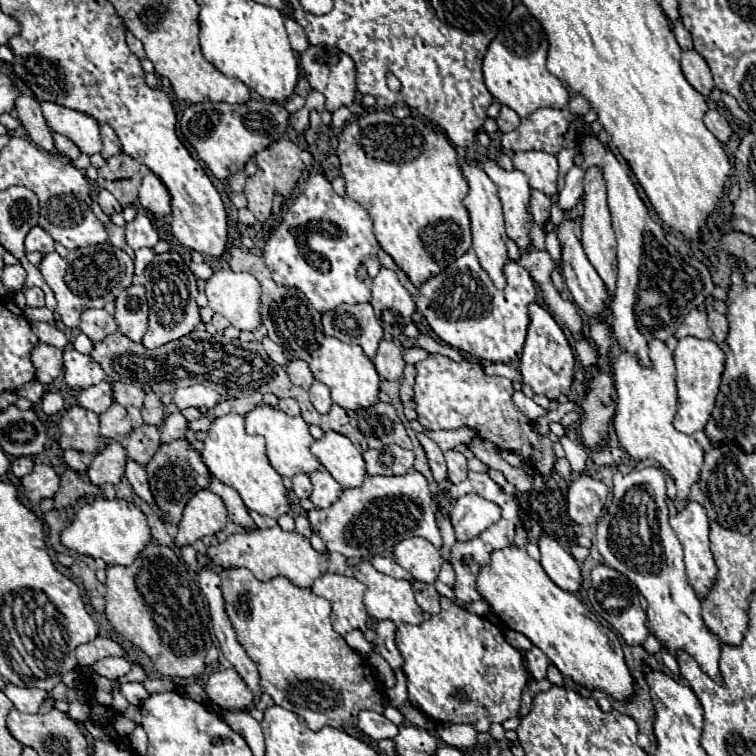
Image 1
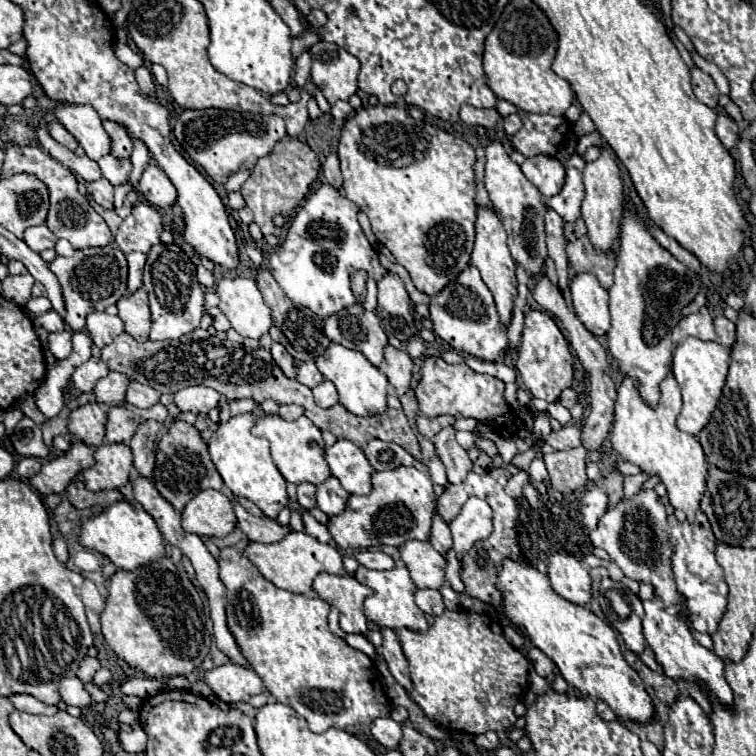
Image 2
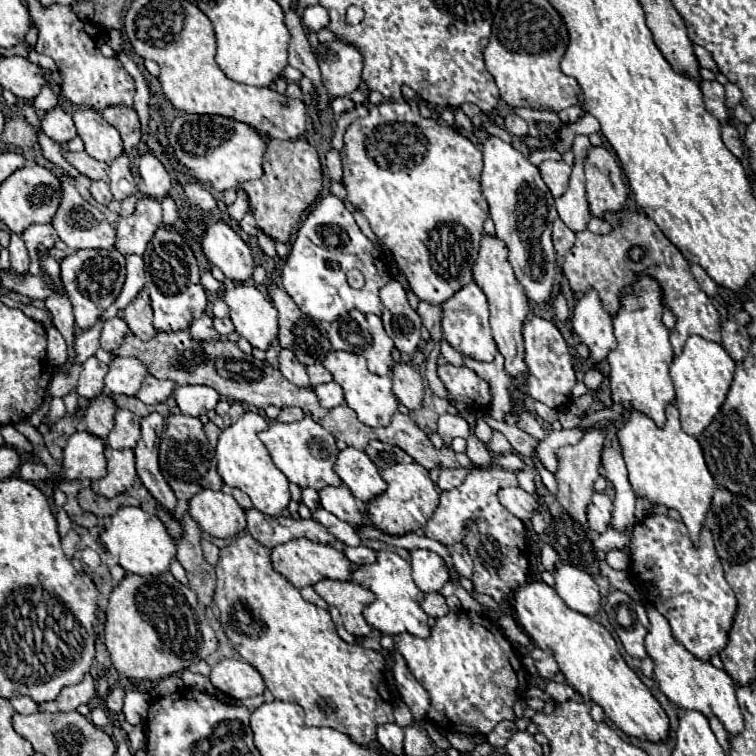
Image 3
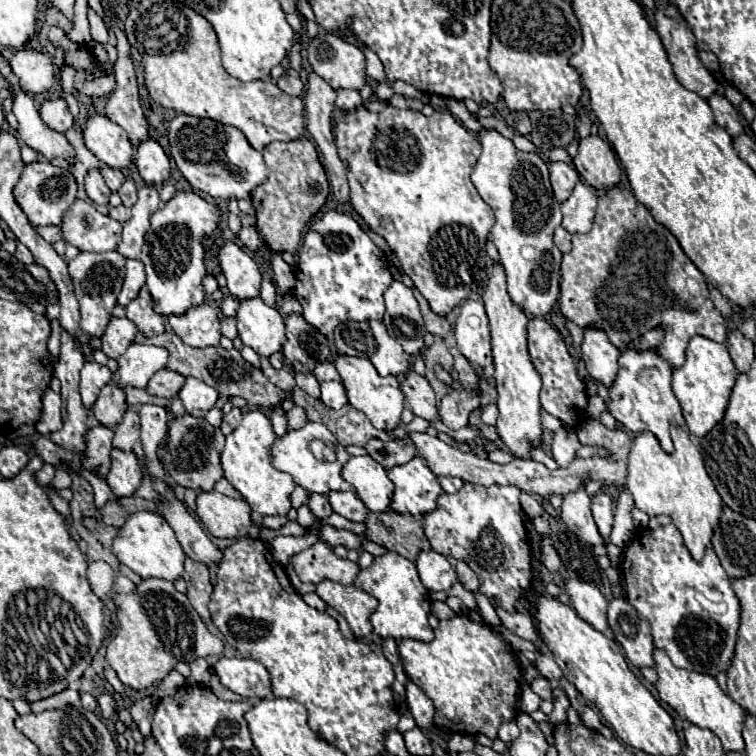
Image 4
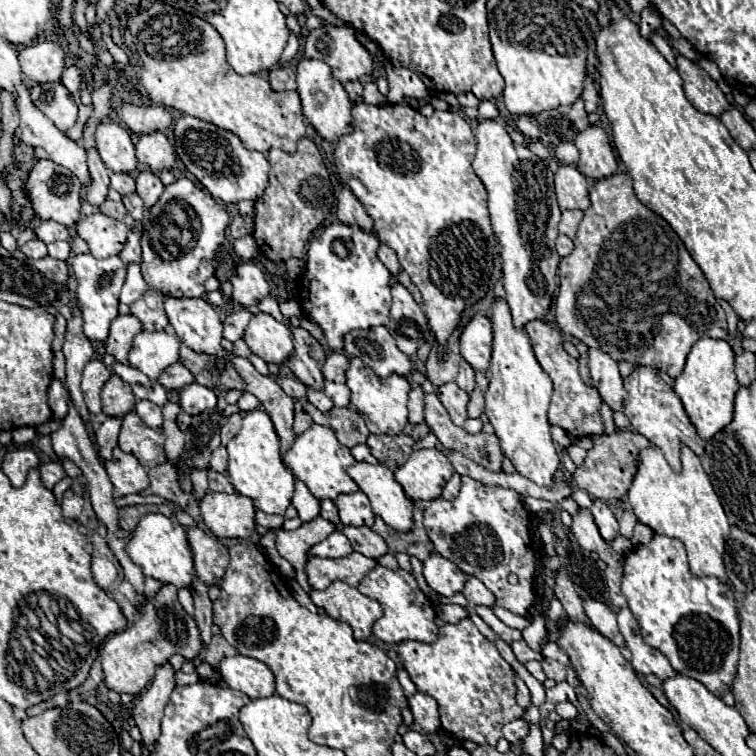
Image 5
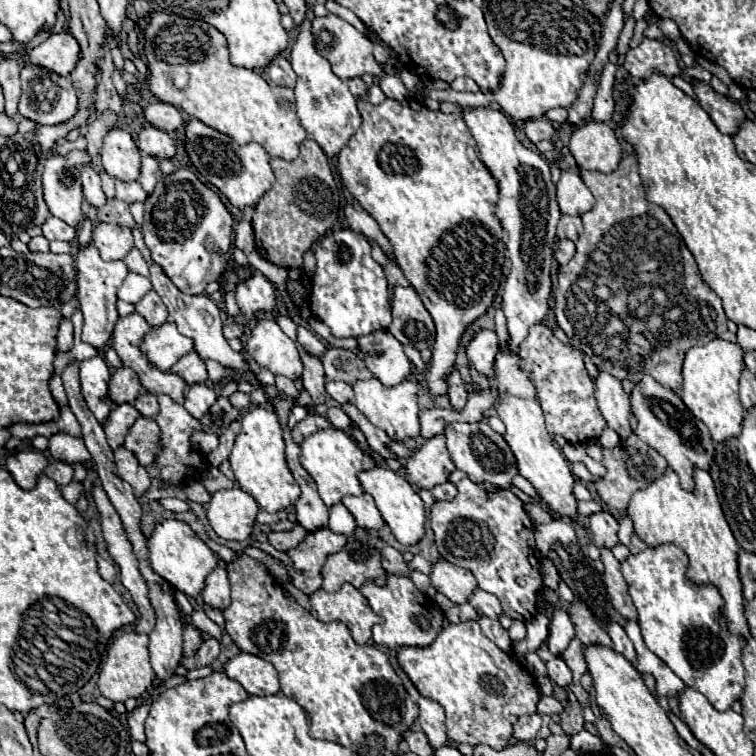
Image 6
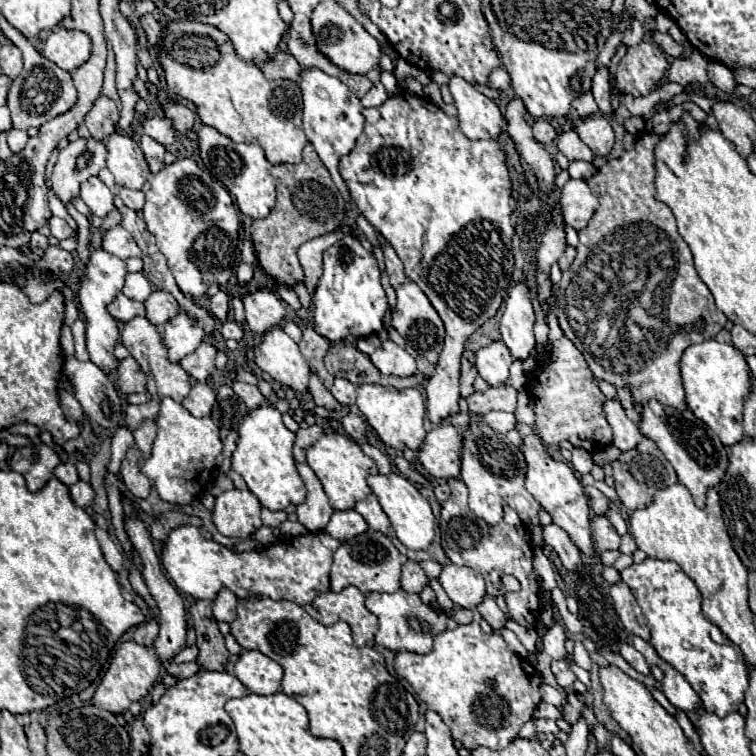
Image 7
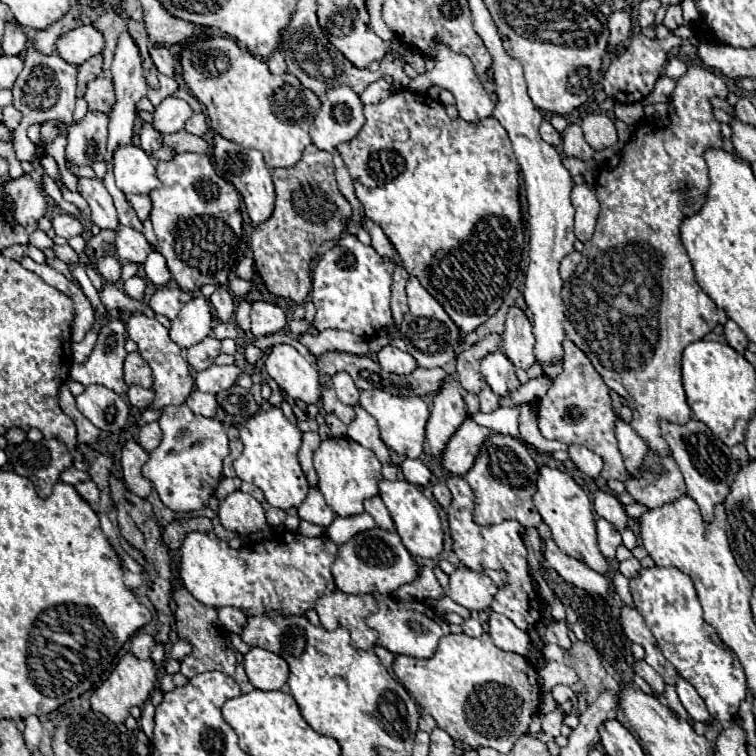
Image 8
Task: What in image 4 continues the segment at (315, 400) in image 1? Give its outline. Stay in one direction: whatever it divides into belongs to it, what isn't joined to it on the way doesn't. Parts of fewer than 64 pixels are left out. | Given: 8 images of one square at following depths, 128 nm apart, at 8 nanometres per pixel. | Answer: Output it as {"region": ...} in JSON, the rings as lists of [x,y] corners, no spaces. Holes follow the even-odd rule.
{"region":[[[324,382],[320,384],[320,390],[322,390],[322,396],[320,400],[330,406],[330,408],[342,408],[348,404],[348,398],[346,398],[346,392],[344,392],[344,386],[342,382]]]}

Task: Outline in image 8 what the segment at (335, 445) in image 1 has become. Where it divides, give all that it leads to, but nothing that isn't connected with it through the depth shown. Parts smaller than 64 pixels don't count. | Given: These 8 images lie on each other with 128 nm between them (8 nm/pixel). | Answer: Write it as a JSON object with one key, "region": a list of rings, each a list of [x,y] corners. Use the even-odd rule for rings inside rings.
{"region":[[[404,478],[380,480],[378,490],[380,490],[380,498],[384,500],[384,506],[388,508],[394,520],[396,532],[402,538],[408,552],[414,556],[422,556],[422,558],[436,558],[442,550],[442,524],[432,502],[414,484],[410,484]]]}

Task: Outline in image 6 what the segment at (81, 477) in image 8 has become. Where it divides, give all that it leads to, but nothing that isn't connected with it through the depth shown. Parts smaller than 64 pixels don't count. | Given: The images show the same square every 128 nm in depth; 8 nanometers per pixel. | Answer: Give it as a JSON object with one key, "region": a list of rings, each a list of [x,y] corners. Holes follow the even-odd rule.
{"region":[[[52,460],[52,462],[46,466],[44,474],[46,474],[48,478],[52,478],[58,486],[66,486],[66,484],[70,484],[70,482],[72,482],[74,470],[72,470],[72,466],[70,466],[70,464],[66,464],[66,462]]]}

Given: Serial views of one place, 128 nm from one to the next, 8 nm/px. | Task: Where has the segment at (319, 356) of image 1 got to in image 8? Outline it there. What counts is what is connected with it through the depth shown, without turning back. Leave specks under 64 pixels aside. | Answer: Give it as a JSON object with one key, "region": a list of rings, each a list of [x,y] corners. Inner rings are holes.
{"region":[[[362,390],[360,406],[378,422],[384,444],[400,456],[418,458],[424,450],[424,428],[428,420],[428,406],[420,396],[392,396],[386,390]]]}

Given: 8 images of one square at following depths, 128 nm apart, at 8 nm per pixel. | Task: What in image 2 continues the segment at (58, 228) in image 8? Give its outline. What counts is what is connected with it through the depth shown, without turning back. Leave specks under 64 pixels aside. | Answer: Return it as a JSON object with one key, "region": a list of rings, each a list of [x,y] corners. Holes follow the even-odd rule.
{"region":[[[42,224],[42,226],[32,226],[24,232],[24,242],[34,250],[34,252],[42,252],[48,248],[54,248],[56,244],[56,236]]]}

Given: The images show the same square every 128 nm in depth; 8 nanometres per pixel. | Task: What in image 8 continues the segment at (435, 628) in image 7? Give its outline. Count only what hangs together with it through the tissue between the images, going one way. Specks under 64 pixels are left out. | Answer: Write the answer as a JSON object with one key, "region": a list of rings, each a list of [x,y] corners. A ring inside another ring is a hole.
{"region":[[[376,596],[378,610],[366,618],[366,624],[374,630],[378,630],[378,644],[386,650],[396,654],[406,654],[412,658],[428,658],[436,652],[438,640],[448,634],[448,622],[440,618],[432,608],[428,612],[404,612],[398,602],[394,602],[390,596]]]}

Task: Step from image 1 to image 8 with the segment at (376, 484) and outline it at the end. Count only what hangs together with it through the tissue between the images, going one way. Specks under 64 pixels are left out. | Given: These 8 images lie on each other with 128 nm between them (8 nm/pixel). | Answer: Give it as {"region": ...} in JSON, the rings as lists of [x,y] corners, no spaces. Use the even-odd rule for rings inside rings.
{"region":[[[466,418],[462,426],[450,436],[442,452],[442,458],[440,458],[442,470],[454,476],[464,476],[468,468],[474,464],[476,452],[480,450],[480,444],[488,434],[490,434],[488,428],[478,426],[472,418]]]}

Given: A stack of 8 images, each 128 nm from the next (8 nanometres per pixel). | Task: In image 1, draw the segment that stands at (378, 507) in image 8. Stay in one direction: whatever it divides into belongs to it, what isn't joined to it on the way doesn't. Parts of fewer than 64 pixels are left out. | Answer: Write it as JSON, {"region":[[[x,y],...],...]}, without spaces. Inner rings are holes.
{"region":[[[320,468],[320,470],[312,472],[310,480],[312,480],[312,486],[314,486],[314,490],[310,494],[310,500],[314,502],[316,508],[326,508],[342,492],[340,484],[332,478],[332,474],[326,468]]]}

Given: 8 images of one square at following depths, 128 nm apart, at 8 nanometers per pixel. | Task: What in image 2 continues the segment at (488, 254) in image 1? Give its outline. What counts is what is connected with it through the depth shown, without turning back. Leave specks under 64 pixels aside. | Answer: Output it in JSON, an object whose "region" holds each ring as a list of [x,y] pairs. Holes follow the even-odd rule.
{"region":[[[478,206],[478,214],[476,214],[476,242],[474,242],[474,250],[472,250],[472,264],[480,270],[482,280],[486,282],[486,286],[492,290],[494,300],[496,300],[496,308],[500,314],[502,324],[510,324],[512,320],[512,308],[514,308],[514,298],[516,298],[516,274],[514,274],[514,258],[510,256],[510,250],[506,246],[506,230],[496,214],[496,210],[490,206]]]}

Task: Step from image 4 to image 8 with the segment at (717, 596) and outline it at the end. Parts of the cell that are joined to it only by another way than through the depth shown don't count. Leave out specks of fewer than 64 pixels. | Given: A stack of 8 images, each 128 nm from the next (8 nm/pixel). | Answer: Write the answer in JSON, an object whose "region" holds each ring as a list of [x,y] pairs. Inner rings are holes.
{"region":[[[674,566],[642,568],[638,576],[630,578],[630,592],[634,606],[644,616],[664,658],[670,660],[678,674],[696,688],[700,698],[706,702],[710,716],[718,722],[736,718],[740,702],[748,696],[746,674],[736,654],[714,638],[714,628],[702,618],[692,578]]]}

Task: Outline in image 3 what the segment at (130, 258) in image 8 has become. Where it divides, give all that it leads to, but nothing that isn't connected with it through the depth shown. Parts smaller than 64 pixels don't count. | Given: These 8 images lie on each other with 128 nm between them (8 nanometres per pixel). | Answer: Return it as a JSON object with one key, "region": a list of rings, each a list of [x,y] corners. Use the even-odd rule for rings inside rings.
{"region":[[[58,176],[60,182],[62,182],[62,200],[60,200],[60,208],[56,210],[54,218],[52,218],[52,226],[56,228],[60,240],[70,248],[70,250],[84,250],[84,248],[106,248],[110,250],[114,246],[114,236],[116,236],[116,230],[114,226],[106,220],[106,216],[90,206],[80,194],[78,190],[68,182],[66,176]]]}

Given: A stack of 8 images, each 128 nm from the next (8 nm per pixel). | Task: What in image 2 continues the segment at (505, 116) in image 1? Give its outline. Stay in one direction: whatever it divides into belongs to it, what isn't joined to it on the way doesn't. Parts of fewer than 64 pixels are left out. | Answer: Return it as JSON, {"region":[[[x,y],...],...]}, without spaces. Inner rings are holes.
{"region":[[[510,114],[510,116],[504,118],[504,130],[506,130],[508,136],[516,134],[520,128],[522,128],[522,120],[520,120],[518,114]]]}

